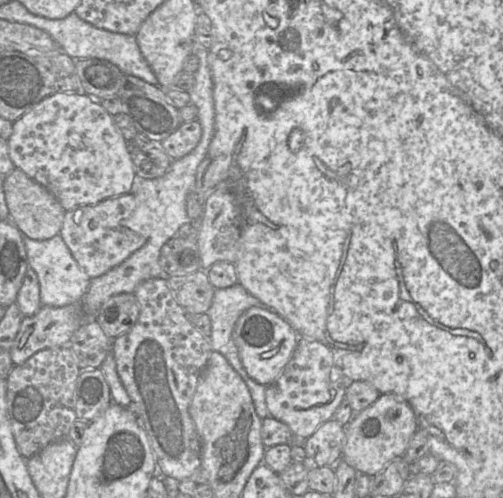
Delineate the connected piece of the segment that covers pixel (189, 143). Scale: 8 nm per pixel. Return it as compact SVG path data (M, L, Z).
M193 120L182 123L161 144L172 159L178 159L191 152L200 142L201 136L202 127L198 120Z

